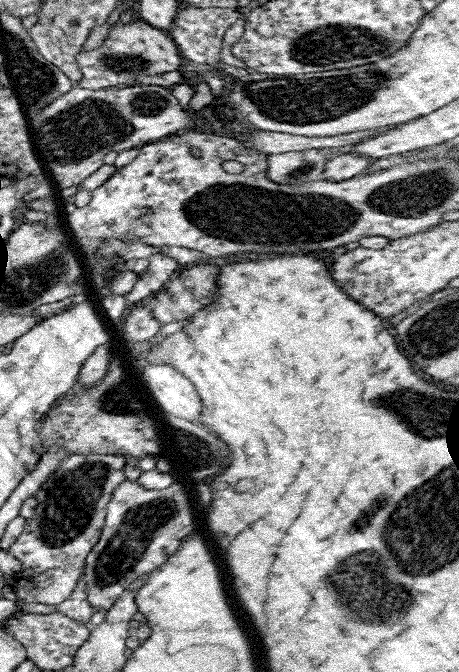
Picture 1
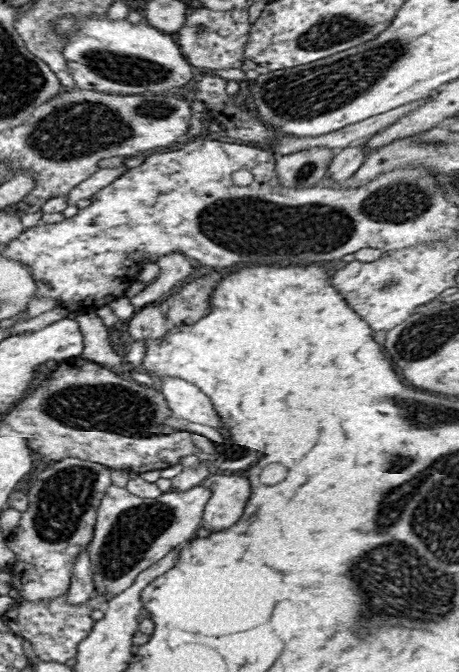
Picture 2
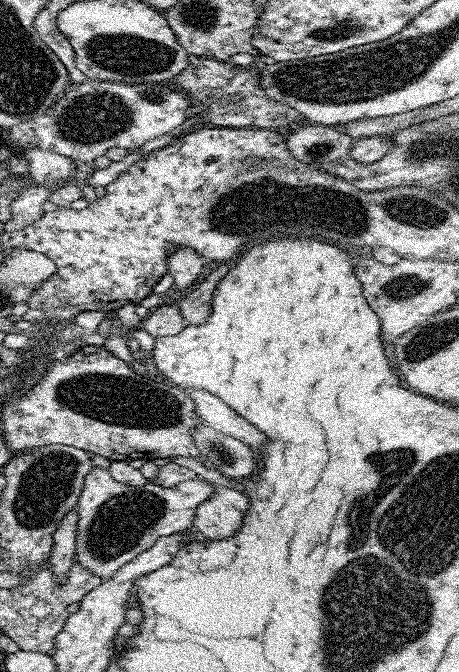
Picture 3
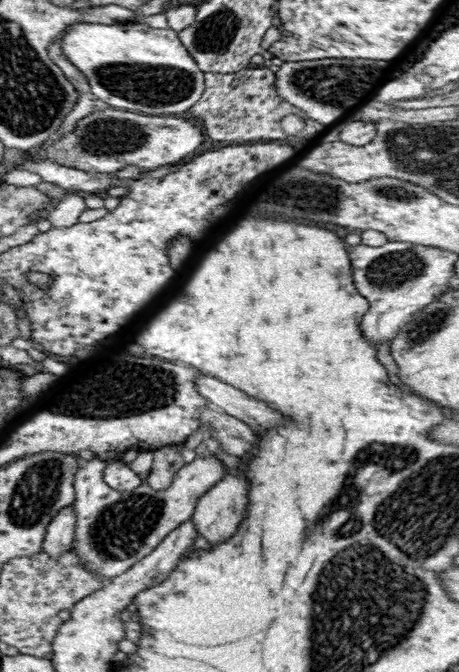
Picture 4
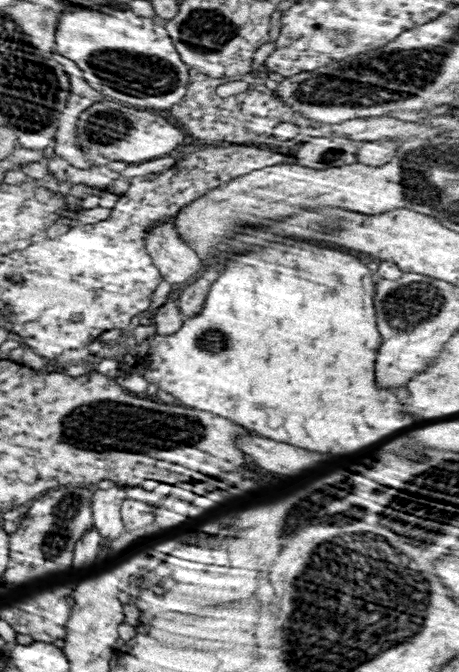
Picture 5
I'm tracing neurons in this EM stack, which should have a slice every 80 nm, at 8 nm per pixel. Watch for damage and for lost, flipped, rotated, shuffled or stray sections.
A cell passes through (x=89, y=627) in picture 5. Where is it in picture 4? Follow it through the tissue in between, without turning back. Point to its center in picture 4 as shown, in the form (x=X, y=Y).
(x=83, y=650)

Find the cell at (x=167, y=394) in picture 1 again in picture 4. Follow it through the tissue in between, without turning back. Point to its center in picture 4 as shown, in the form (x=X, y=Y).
(x=248, y=410)

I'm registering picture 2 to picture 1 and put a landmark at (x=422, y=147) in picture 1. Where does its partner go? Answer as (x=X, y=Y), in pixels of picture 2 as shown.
(x=412, y=139)

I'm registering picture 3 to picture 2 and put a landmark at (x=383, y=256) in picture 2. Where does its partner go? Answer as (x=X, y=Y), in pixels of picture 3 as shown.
(x=400, y=258)

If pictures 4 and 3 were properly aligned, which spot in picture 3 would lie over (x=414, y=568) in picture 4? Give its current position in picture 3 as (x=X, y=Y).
(x=419, y=582)

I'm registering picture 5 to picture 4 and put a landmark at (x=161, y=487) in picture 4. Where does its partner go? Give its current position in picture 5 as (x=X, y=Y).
(x=171, y=518)

